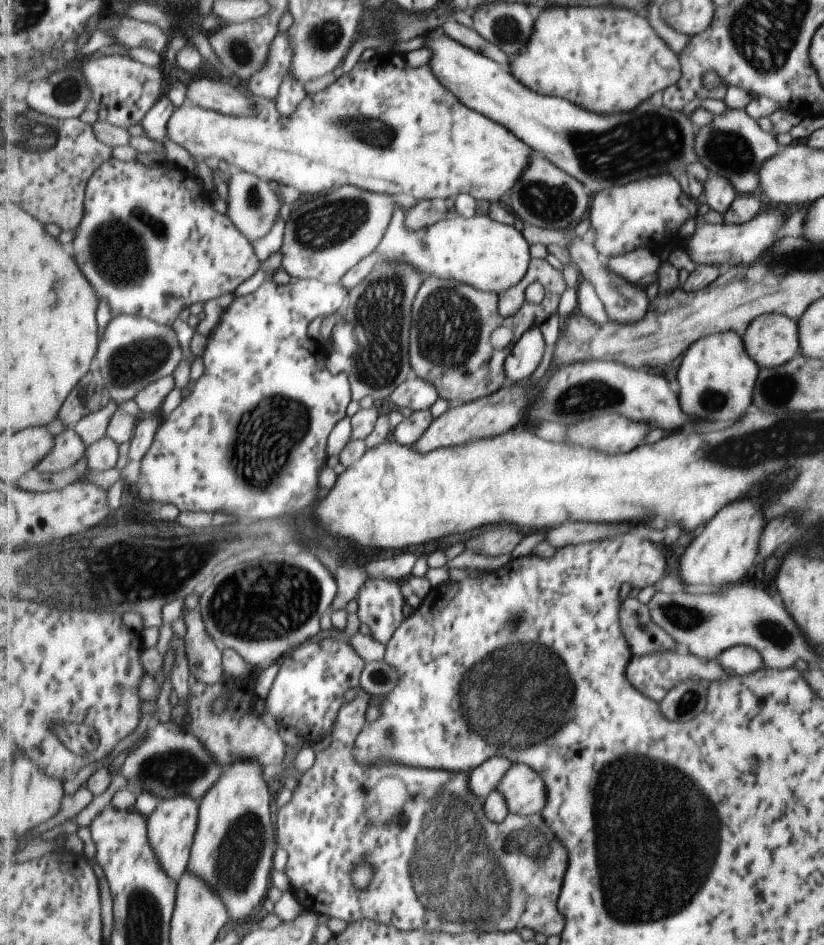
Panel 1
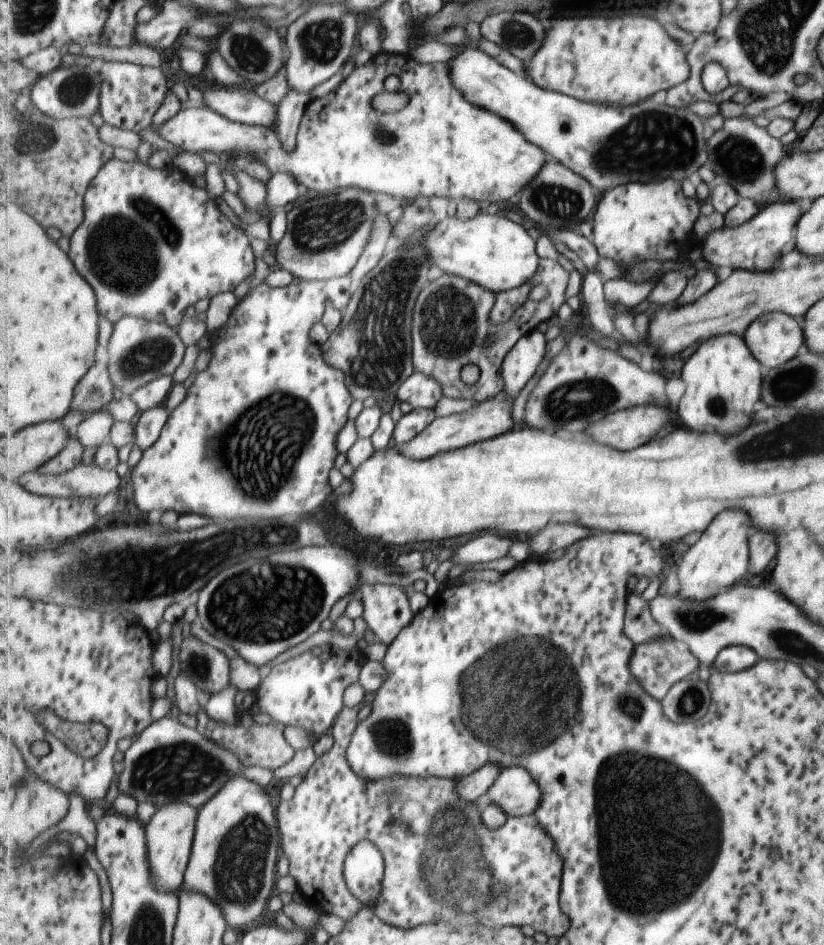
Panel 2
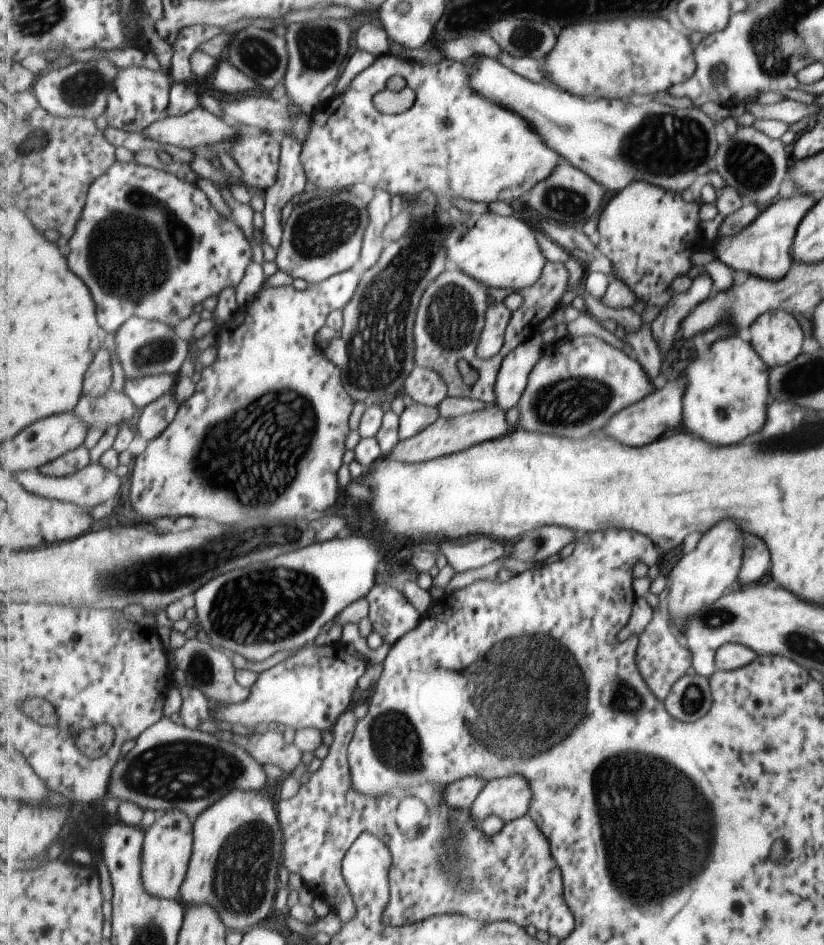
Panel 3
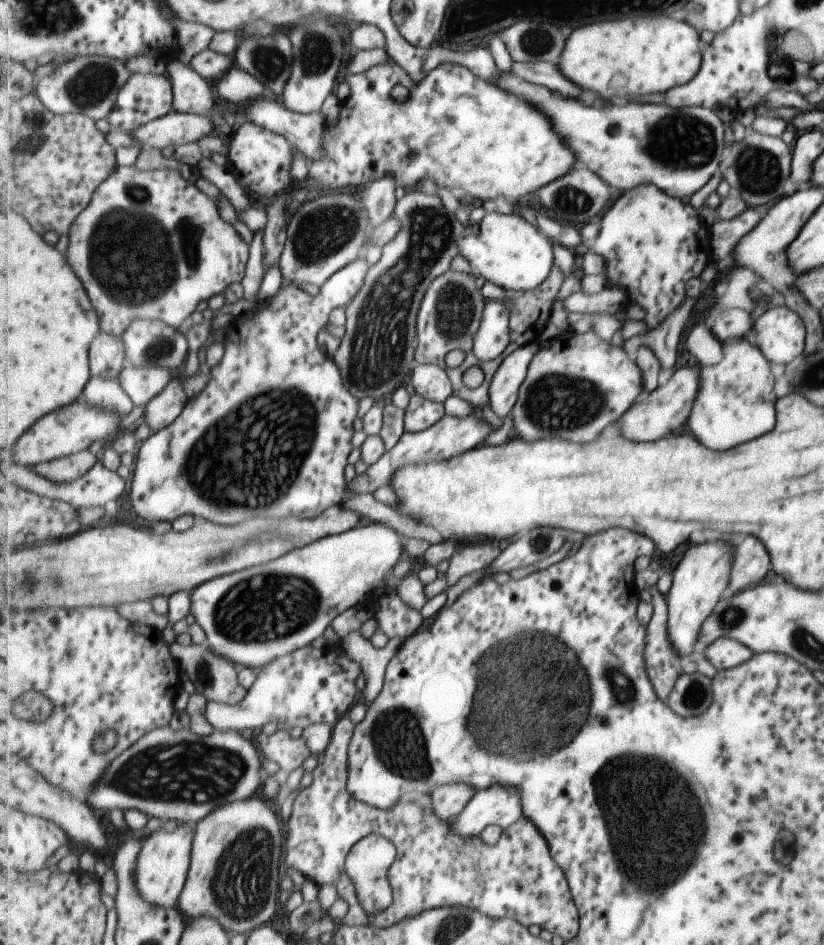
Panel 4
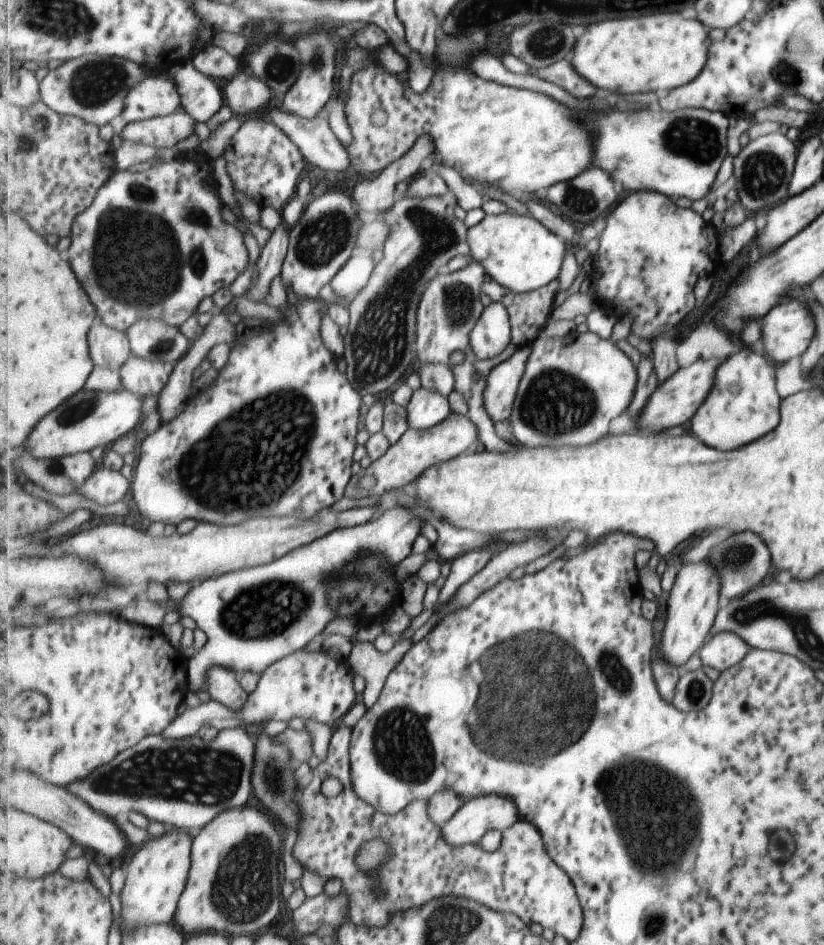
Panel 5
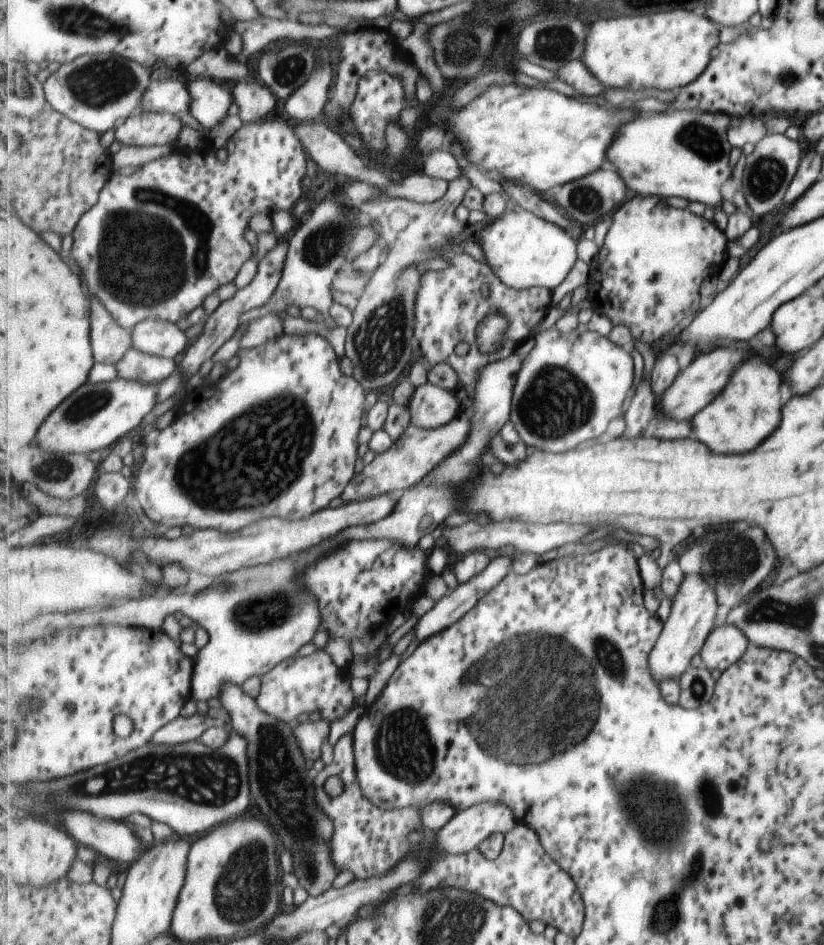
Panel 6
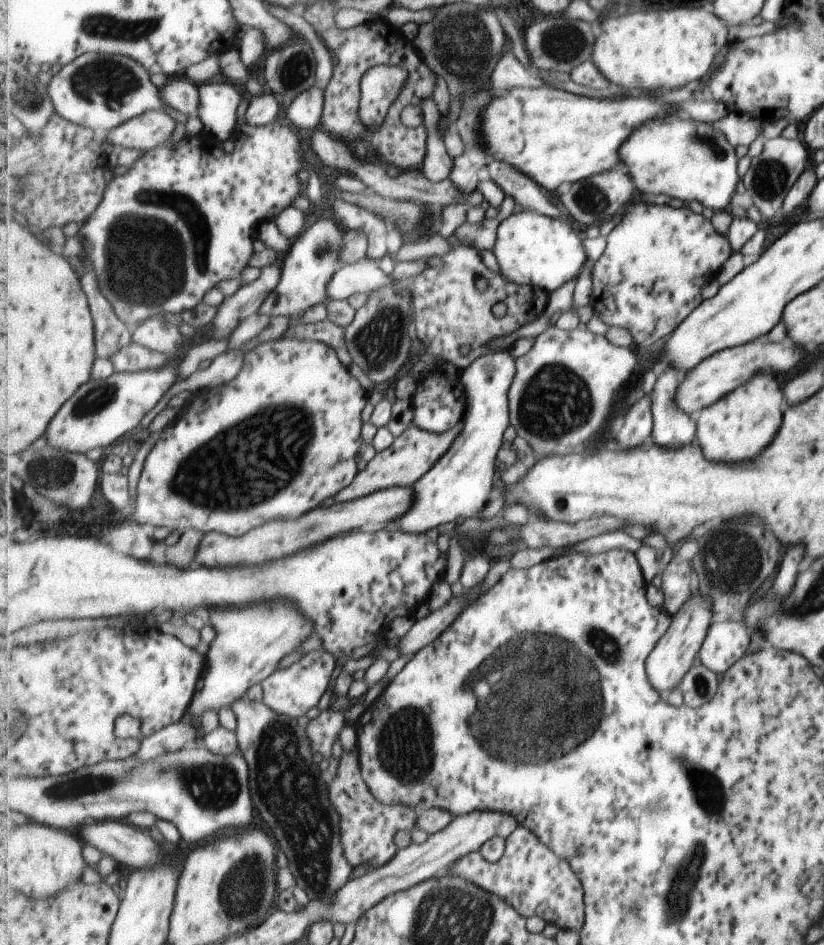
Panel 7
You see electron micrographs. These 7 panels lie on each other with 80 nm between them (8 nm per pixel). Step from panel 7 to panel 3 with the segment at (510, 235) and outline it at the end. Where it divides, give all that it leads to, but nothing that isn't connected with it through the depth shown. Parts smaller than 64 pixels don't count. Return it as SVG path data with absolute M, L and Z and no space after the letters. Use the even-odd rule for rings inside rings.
M487 211L475 217L472 225L461 229L453 227L444 240L449 266L461 269L487 287L524 292L538 282L547 264L547 258L537 244L537 234L525 221L519 217L506 217Z

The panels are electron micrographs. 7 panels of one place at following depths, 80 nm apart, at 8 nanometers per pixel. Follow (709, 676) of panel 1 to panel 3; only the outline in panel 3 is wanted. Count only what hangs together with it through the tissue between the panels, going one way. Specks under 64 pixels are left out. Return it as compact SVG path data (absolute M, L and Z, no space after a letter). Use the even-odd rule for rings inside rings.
M658 609L654 613L653 620L640 636L637 661L649 688L660 701L664 702L671 685L679 677L685 675L685 670L691 664L690 652L682 645L677 634L675 634L673 628L668 623L667 612L661 612Z

